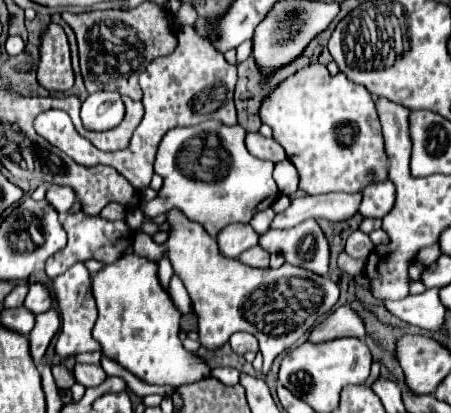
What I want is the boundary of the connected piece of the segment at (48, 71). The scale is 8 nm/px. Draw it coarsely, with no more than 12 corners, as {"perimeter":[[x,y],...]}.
{"perimeter":[[62,26],[40,34],[38,82],[50,92],[74,86]]}

